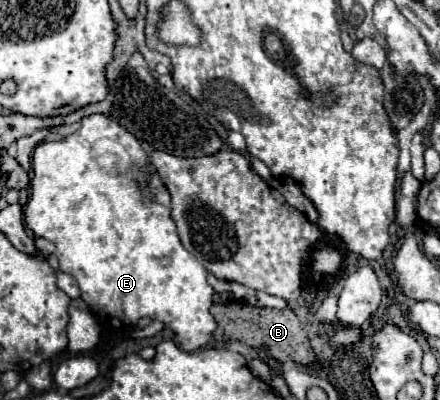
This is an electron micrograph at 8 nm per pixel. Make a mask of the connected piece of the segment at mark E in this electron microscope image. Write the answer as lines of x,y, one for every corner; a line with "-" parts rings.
90,114
80,122
78,132
56,142
42,142
34,150
34,180
30,182
32,192
24,210
28,228
34,236
56,244
54,254
60,270
76,278
82,300
100,322
116,320
130,326
148,316
172,330
184,350
206,346
216,330
216,320
210,314
214,288
206,282
204,266
180,244
176,224
170,218
170,194
150,166
140,140
104,114

